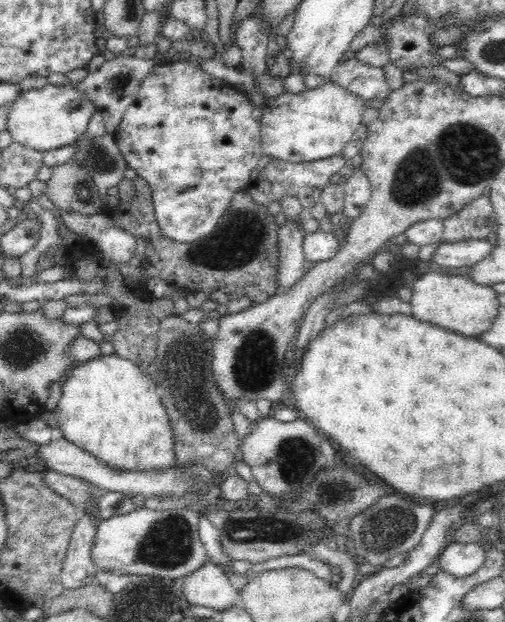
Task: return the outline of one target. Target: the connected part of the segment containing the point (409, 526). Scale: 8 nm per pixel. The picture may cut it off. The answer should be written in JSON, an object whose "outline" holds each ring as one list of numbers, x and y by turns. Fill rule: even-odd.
{"outline":[[386,494,377,500,374,506,360,512,350,519,351,524,351,549,359,558,364,557,366,562,373,565,385,565,385,563,398,553,409,553,420,544,421,538,427,526,432,522,435,508,432,505,422,504,414,499,406,500,398,494]]}

